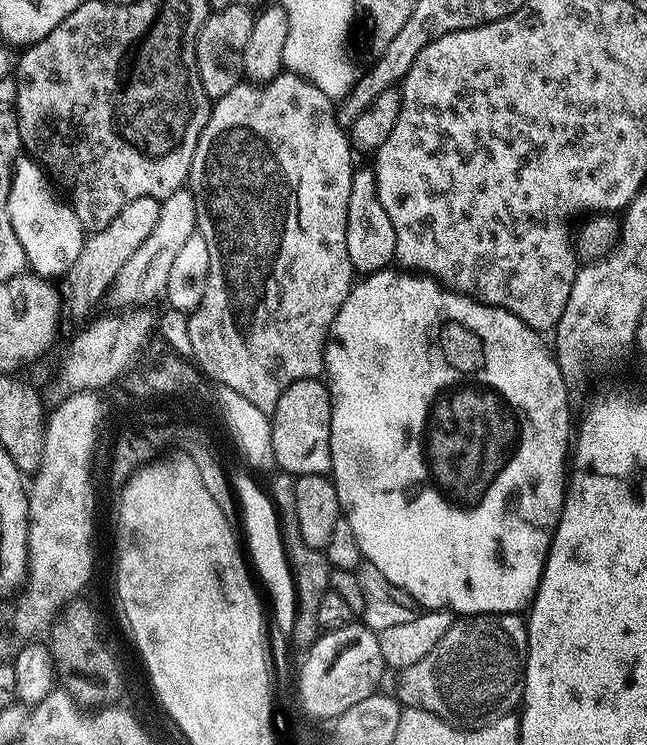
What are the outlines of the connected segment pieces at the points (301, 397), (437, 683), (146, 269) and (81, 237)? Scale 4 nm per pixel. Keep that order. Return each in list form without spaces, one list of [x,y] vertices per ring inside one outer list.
[[[323,379],[299,380],[294,386],[286,386],[278,406],[272,413],[272,441],[276,468],[295,478],[306,474],[319,476],[331,473],[330,418],[332,417],[332,396]]]
[[[461,615],[453,619],[450,630],[442,634],[426,658],[399,669],[394,695],[404,708],[421,708],[455,728],[485,728],[521,707],[527,657],[528,626],[523,615]]]
[[[187,187],[179,188],[174,194],[170,194],[166,199],[160,201],[160,213],[158,223],[155,224],[150,238],[134,250],[130,257],[130,262],[122,266],[118,278],[112,283],[110,298],[116,304],[121,304],[121,309],[132,310],[135,304],[148,304],[157,295],[163,293],[166,286],[166,278],[170,278],[170,266],[174,263],[174,257],[179,254],[186,238],[197,231],[196,226],[196,207],[192,193]]]
[[[31,158],[17,159],[12,172],[12,186],[8,195],[8,213],[14,234],[22,242],[28,268],[37,276],[63,277],[74,266],[86,239],[86,229],[80,225],[72,205],[56,200],[53,181],[47,172]]]

